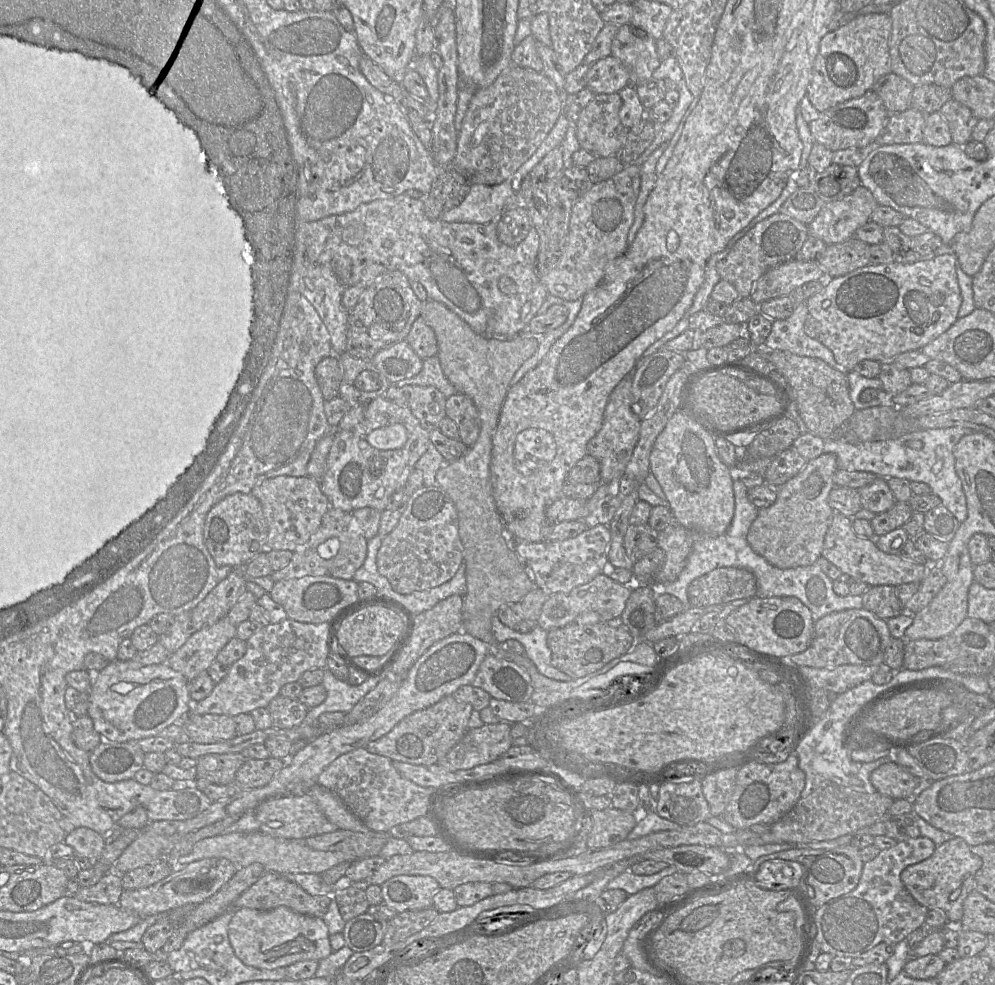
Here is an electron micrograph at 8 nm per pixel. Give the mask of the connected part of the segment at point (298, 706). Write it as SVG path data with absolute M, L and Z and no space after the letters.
M278 695L267 706L276 729L292 729L299 726L308 713L308 708L299 699Z

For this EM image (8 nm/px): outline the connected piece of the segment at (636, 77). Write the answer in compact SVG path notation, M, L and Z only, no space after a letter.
M630 23L619 27L612 41L611 55L628 68L632 85L652 79L653 72L661 63L656 40Z

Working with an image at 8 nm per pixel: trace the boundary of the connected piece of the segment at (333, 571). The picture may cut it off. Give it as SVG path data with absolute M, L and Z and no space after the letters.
M330 508L325 513L318 530L306 544L293 552L289 564L281 570L273 571L269 576L274 582L305 576L329 576L352 580L355 572L365 561L367 542L362 528L351 513Z

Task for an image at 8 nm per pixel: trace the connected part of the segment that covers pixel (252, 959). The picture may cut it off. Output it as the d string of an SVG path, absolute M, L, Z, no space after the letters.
M285 906L268 911L235 909L228 926L228 937L235 955L245 965L258 969L288 967L304 960L320 961L333 951L327 925L321 918L297 913Z

